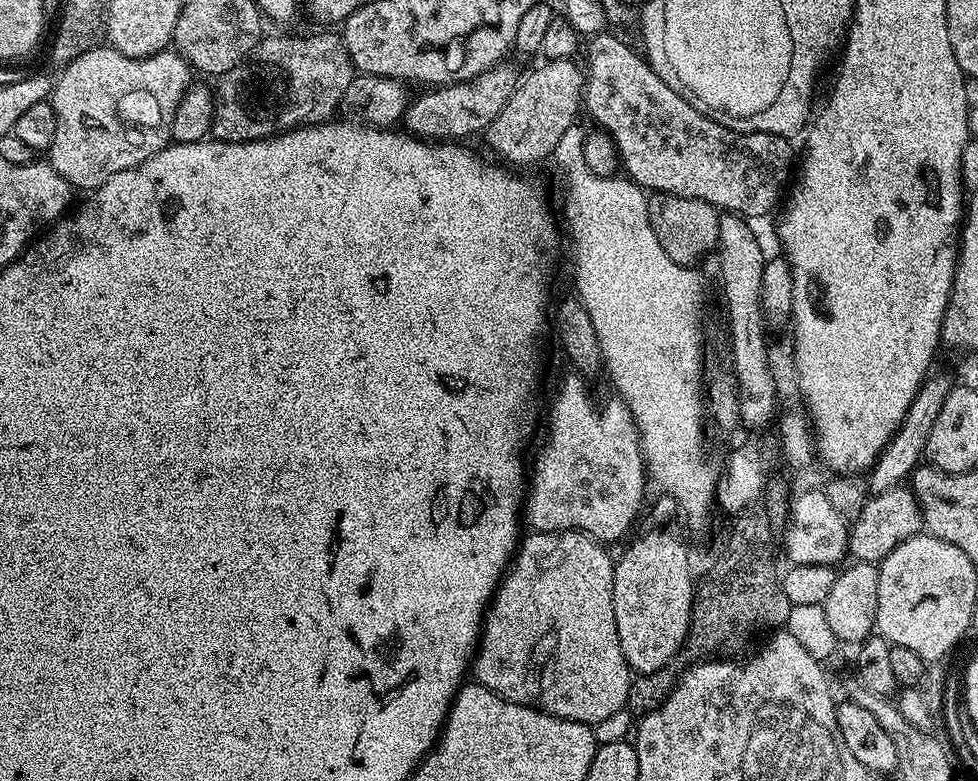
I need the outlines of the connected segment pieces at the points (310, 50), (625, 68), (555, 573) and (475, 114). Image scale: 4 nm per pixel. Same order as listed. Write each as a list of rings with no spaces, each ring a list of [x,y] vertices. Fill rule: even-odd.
[[[320,30],[317,36],[272,36],[261,39],[247,60],[238,68],[219,77],[214,84],[216,113],[212,115],[211,135],[226,142],[243,140],[267,140],[281,132],[305,124],[323,124],[331,121],[332,116],[344,102],[346,89],[354,75],[352,59],[346,50],[343,39],[332,30]]]
[[[597,34],[587,41],[584,60],[582,59],[582,108],[585,113],[588,111],[589,118],[596,123],[593,125],[607,132],[616,144],[625,177],[649,193],[665,192],[688,199],[704,200],[717,210],[745,218],[764,216],[776,203],[781,203],[780,191],[783,190],[788,175],[790,180],[794,172],[793,141],[789,137],[765,132],[731,132],[727,124],[699,112],[690,101],[684,101],[674,90],[670,90],[639,51],[636,53],[618,37],[608,35]]]
[[[532,532],[525,535],[518,545],[514,562],[509,563],[504,579],[501,580],[496,595],[490,604],[490,611],[482,621],[478,647],[474,652],[474,672],[476,668],[475,683],[491,692],[495,692],[504,700],[521,704],[527,708],[536,708],[548,716],[557,716],[563,720],[573,720],[579,724],[598,725],[610,714],[625,711],[630,694],[630,686],[634,679],[626,658],[623,657],[622,648],[619,646],[618,628],[614,616],[614,556],[609,549],[598,540],[591,540],[585,532]]]
[[[509,62],[495,64],[490,70],[469,80],[458,80],[455,84],[445,84],[424,90],[420,97],[413,99],[403,114],[402,124],[411,135],[429,142],[460,142],[463,136],[483,133],[498,118],[502,106],[514,94],[516,85],[522,79],[519,72]]]

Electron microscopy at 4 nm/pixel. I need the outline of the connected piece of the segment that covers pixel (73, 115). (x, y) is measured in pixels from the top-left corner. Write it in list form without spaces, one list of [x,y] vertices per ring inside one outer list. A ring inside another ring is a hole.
[[[111,46],[86,50],[86,54],[63,65],[61,72],[64,73],[60,77],[55,77],[50,97],[56,129],[54,142],[46,150],[46,160],[76,190],[101,188],[110,178],[114,178],[114,174],[130,170],[167,148],[172,140],[172,123],[180,100],[194,80],[188,61],[175,50],[156,52],[145,60],[139,60]]]

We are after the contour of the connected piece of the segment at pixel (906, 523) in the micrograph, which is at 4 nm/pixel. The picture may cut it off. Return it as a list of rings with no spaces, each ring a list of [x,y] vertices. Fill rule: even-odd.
[[[897,486],[869,495],[862,506],[862,514],[851,521],[848,530],[848,556],[862,564],[879,565],[906,538],[921,535],[924,528],[924,513],[916,496],[904,486]]]

